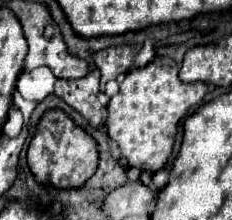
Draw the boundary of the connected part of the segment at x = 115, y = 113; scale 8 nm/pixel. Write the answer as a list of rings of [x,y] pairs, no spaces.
[[[155,58],[145,68],[131,70],[119,84],[119,92],[107,104],[107,136],[117,142],[127,166],[143,172],[157,172],[165,166],[177,134],[179,120],[203,100],[207,86],[203,82],[185,84],[177,76],[177,64],[171,58]]]

